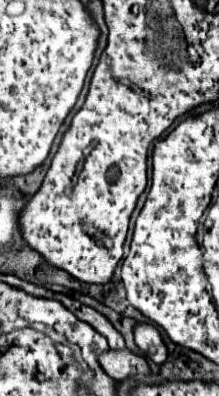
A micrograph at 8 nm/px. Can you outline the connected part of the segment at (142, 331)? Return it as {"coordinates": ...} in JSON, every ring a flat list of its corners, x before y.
{"coordinates":[[139,324,135,328,135,344,155,364,163,364,167,360,167,348,165,348,165,344,161,340,161,334,155,326]]}

